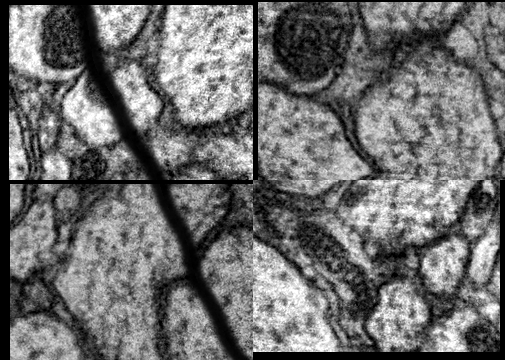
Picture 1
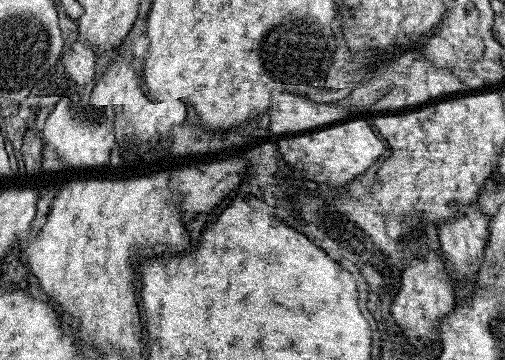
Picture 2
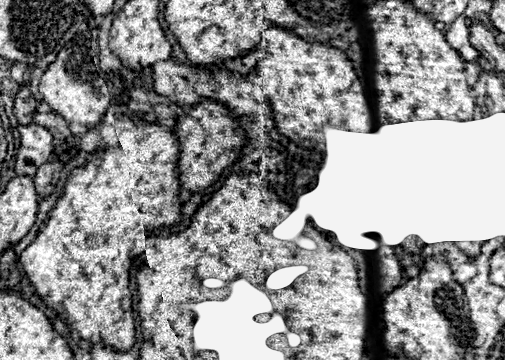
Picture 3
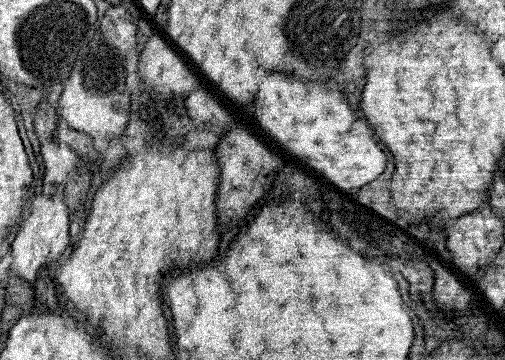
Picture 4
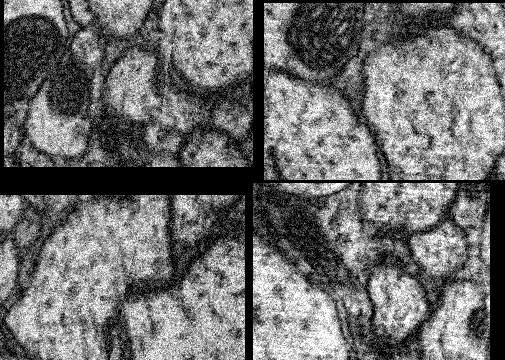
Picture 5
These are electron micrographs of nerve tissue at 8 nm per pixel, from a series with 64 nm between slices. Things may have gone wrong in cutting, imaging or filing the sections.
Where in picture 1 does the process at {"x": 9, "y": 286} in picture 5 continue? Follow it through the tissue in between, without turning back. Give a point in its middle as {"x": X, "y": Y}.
{"x": 26, "y": 251}

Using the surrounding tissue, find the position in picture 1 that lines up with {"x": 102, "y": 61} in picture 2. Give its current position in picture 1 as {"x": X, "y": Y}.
{"x": 109, "y": 58}

